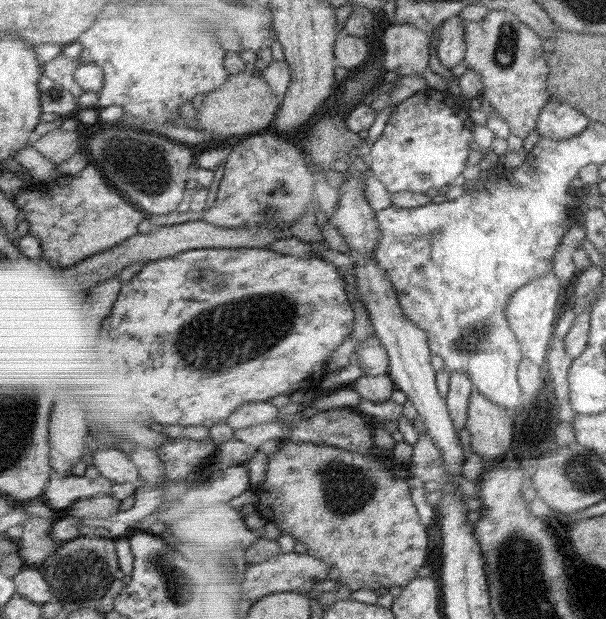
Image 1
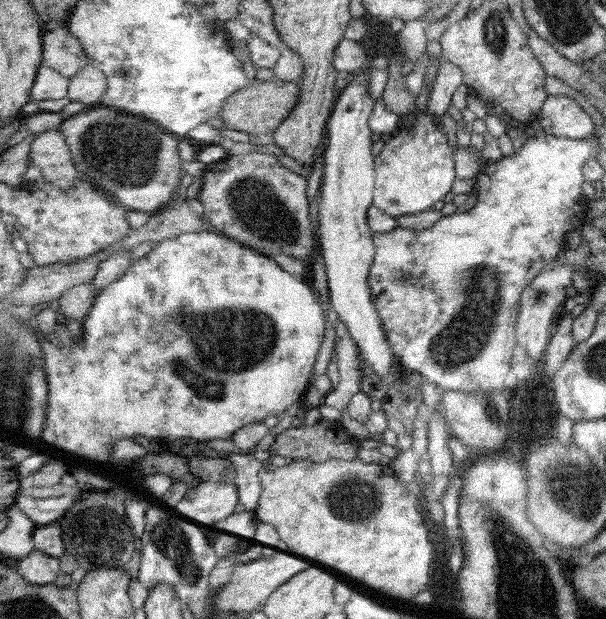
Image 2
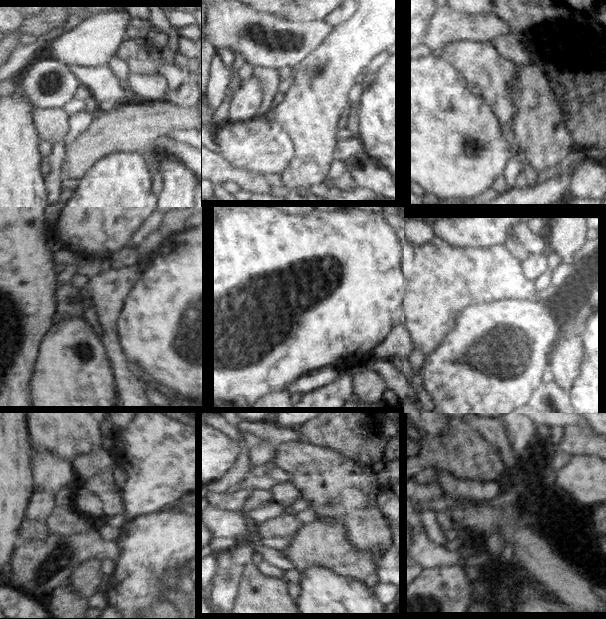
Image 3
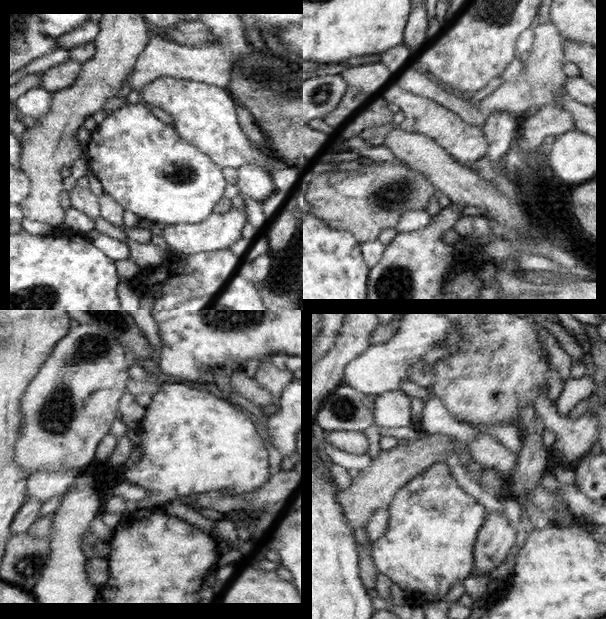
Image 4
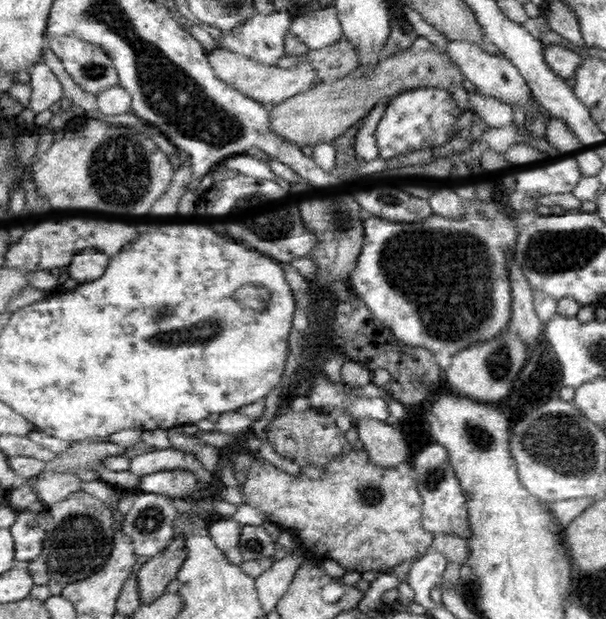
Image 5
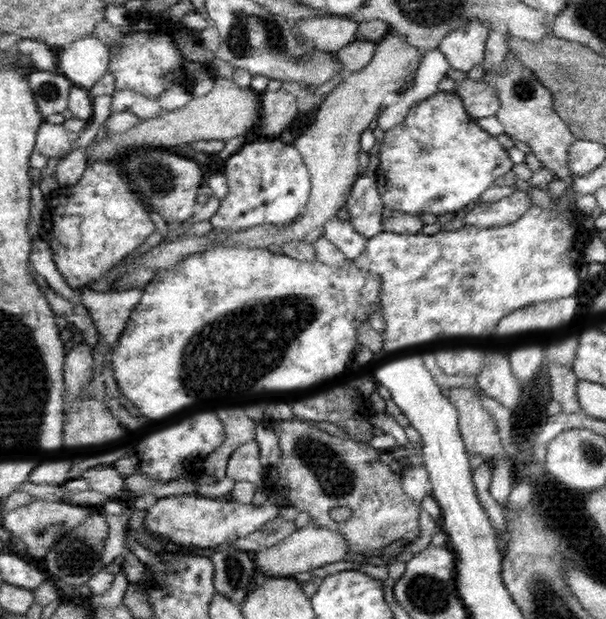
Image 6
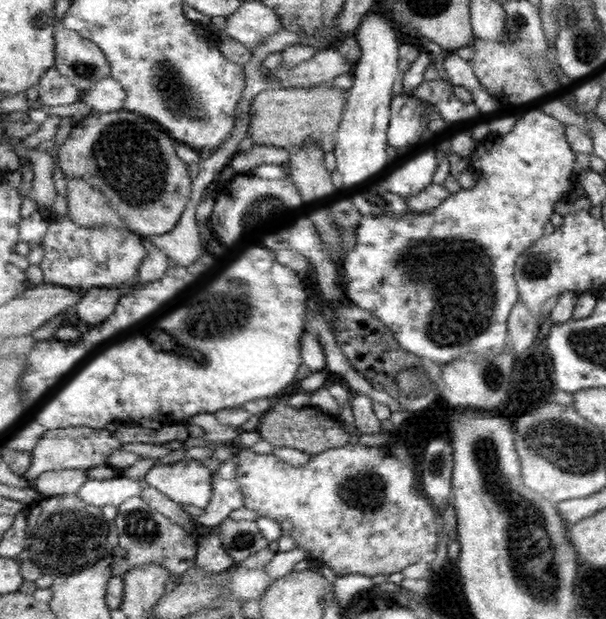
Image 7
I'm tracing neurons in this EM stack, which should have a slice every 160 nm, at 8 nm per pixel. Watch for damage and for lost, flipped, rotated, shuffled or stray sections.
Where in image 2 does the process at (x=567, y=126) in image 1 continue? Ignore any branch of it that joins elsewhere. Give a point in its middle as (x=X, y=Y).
(x=560, y=116)

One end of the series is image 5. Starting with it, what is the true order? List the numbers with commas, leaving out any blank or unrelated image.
5, 7, 2, 1, 6, 3, 4

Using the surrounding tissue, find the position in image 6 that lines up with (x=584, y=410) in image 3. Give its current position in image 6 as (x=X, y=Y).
(x=592, y=366)

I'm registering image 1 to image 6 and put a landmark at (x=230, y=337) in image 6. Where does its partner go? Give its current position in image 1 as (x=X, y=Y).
(x=224, y=319)

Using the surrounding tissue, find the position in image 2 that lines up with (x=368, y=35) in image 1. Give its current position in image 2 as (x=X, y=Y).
(x=374, y=35)

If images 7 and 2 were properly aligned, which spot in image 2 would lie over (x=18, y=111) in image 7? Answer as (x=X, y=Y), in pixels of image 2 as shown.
(x=5, y=107)

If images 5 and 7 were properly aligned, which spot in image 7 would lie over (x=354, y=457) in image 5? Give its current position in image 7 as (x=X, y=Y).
(x=350, y=458)

